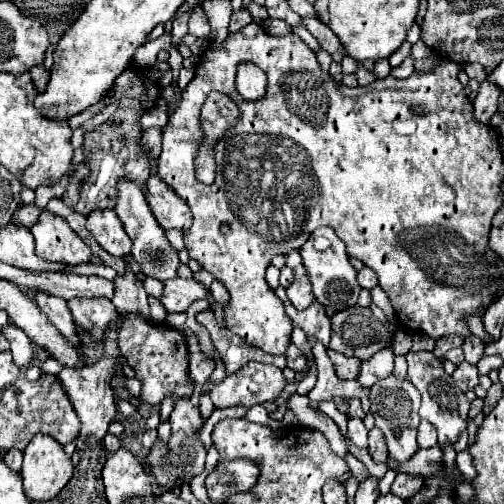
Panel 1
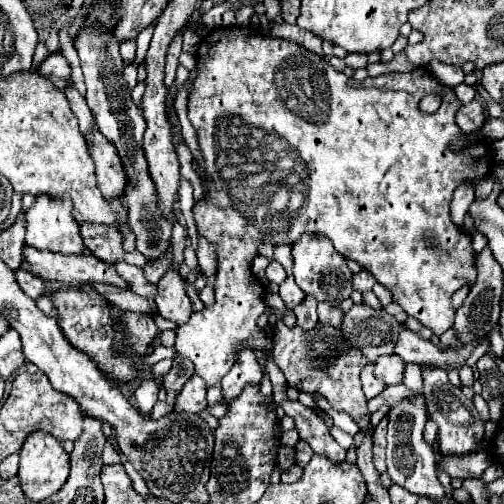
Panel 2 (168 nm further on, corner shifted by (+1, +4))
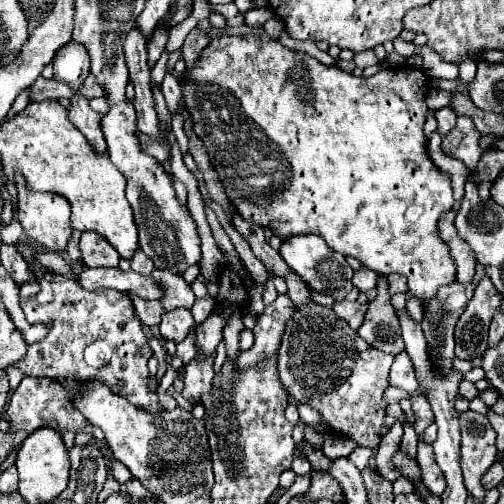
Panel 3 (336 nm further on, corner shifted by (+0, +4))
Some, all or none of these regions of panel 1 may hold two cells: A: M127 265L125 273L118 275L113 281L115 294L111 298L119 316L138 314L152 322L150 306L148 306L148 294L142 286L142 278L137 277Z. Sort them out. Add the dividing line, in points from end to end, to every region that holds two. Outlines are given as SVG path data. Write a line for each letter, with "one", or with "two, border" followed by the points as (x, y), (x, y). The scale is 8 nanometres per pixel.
A: one

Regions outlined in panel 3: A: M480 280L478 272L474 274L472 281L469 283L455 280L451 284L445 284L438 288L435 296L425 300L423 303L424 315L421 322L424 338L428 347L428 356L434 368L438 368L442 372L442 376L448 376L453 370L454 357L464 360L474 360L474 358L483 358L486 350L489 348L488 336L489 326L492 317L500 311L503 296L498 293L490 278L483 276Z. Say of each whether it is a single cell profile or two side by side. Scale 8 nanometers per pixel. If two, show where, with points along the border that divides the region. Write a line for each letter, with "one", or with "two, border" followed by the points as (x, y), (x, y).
A: two, border (480, 280), (454, 327), (455, 356)

